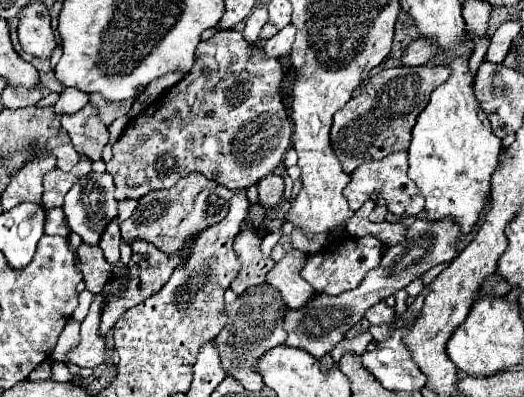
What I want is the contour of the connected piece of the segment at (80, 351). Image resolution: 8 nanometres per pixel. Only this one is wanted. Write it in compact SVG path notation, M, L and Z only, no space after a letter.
M102 297L100 301L94 301L90 305L88 317L82 321L82 331L80 331L80 341L74 349L70 349L66 353L66 361L74 363L78 367L96 367L100 363L104 363L106 359L106 345L104 345L104 337L98 335L98 325L100 325L100 307L102 305Z

